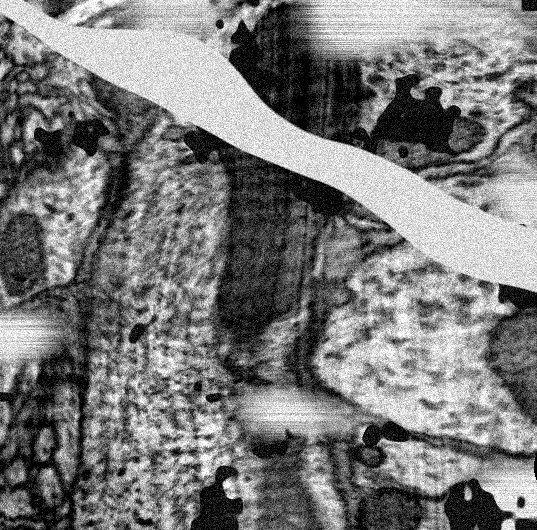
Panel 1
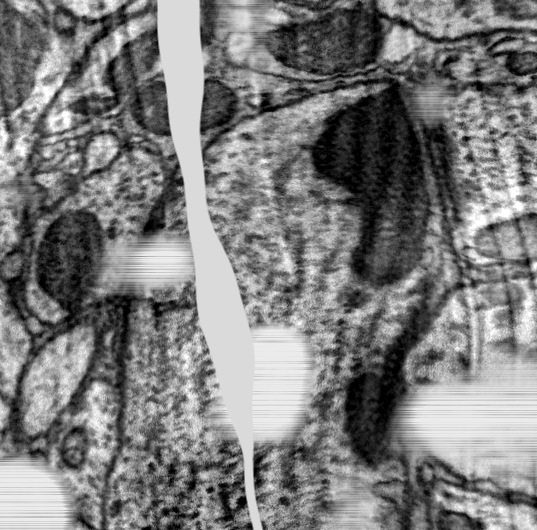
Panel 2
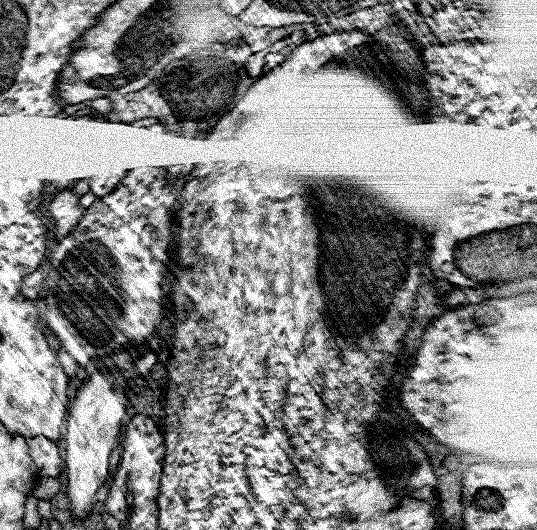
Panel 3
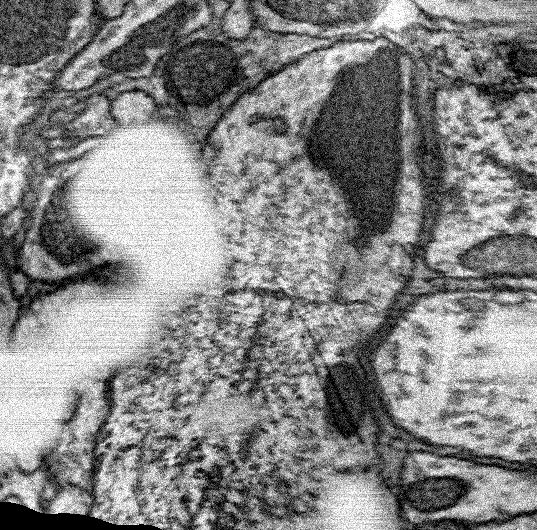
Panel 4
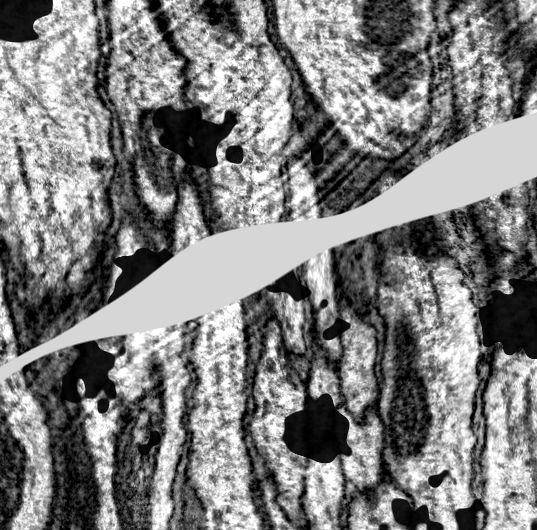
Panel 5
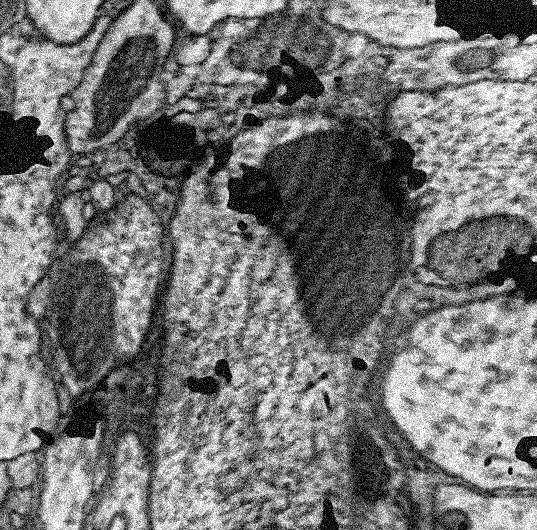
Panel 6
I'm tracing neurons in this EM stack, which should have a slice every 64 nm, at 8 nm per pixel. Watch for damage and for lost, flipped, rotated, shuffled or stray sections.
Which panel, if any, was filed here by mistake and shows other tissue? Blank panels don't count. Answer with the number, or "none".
5

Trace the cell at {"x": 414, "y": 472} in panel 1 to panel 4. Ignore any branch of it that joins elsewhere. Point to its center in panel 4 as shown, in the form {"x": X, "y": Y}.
{"x": 495, "y": 494}

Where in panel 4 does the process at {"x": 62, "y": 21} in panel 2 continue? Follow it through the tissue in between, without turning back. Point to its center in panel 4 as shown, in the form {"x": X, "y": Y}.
{"x": 110, "y": 2}

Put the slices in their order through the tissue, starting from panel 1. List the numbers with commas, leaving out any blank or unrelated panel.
1, 6, 3, 2, 4

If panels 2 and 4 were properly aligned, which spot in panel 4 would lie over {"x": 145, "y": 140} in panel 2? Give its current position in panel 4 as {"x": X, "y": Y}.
{"x": 174, "y": 116}

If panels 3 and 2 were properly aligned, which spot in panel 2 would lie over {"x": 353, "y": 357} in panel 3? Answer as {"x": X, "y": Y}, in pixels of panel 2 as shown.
{"x": 365, "y": 316}

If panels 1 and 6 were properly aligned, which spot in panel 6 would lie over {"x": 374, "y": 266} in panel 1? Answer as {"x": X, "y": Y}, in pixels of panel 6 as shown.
{"x": 441, "y": 322}

